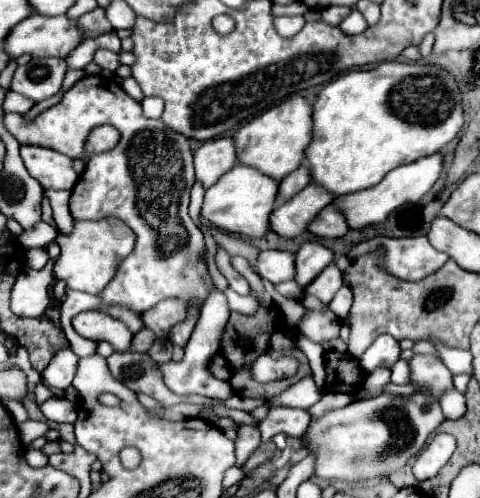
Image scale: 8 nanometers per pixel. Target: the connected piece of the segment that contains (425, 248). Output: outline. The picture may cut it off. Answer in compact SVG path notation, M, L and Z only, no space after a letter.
M373 237L369 241L357 243L347 257L357 259L365 253L371 253L379 247L385 247L385 267L399 279L421 281L423 277L435 273L449 257L429 243L427 237Z

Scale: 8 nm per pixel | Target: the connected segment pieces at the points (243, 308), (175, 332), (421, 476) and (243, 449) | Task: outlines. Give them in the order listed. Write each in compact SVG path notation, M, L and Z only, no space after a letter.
M227 289L225 295L227 295L227 301L229 301L231 311L237 311L241 315L253 315L257 311L257 301L251 295L241 297L241 295L233 293L233 289Z
M189 307L189 309L187 309L185 321L177 323L177 325L171 329L171 333L169 333L169 341L171 341L173 345L185 347L185 343L187 343L189 337L191 337L191 331L193 331L193 327L195 327L195 323L197 323L197 315L199 315L199 307Z
M439 433L433 441L421 451L419 459L413 465L413 475L417 481L427 481L439 473L439 469L449 461L455 451L455 439L447 433Z
M239 425L237 429L237 437L235 437L235 453L237 453L237 461L235 465L237 467L243 467L245 461L253 455L261 443L261 437L259 437L259 431L257 427L251 427L251 425Z

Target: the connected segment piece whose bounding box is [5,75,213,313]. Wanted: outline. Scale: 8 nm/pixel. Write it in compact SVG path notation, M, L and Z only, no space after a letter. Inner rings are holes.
M101 75L85 77L77 81L63 97L63 101L43 113L39 113L35 119L27 121L19 113L5 113L5 127L9 133L21 143L21 145L39 145L39 147L49 147L55 149L70 158L87 159L85 171L79 177L77 185L71 191L71 201L69 209L73 219L101 219L107 215L119 217L125 221L137 235L137 243L133 253L121 263L117 269L117 275L113 281L105 287L101 293L101 299L109 305L121 305L127 307L135 313L143 313L157 305L163 299L169 297L179 297L187 305L193 297L197 297L201 303L209 295L209 289L213 289L213 281L209 279L207 267L201 263L203 261L203 251L205 251L205 241L203 233L197 229L197 225L189 219L187 207L189 207L189 191L195 183L195 171L193 171L193 155L189 147L189 139L173 129L169 129L161 119L147 119L143 115L141 103L131 99L113 79L105 79ZM99 125L111 125L115 127L121 137L119 143L105 151L105 153L95 153L87 155L85 151L85 141L91 133L91 129Z

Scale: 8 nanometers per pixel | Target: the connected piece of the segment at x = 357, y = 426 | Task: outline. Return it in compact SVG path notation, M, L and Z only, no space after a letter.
M383 393L375 399L355 399L347 407L329 411L311 423L307 435L309 451L317 453L315 473L341 481L385 477L389 471L401 469L409 457L417 455L443 421L445 415L439 401L427 393L405 397Z

